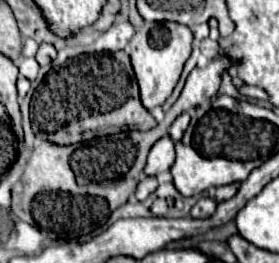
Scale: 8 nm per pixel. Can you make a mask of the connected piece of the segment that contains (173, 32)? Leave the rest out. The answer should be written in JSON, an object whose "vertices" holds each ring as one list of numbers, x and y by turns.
{"vertices":[[159,21,159,23,145,23,141,29,135,31,129,47,131,47,131,63,135,69,135,77,141,89,141,101,147,109,163,105,165,99,173,93,177,85,183,65,191,55,193,31,187,25,175,21]]}

